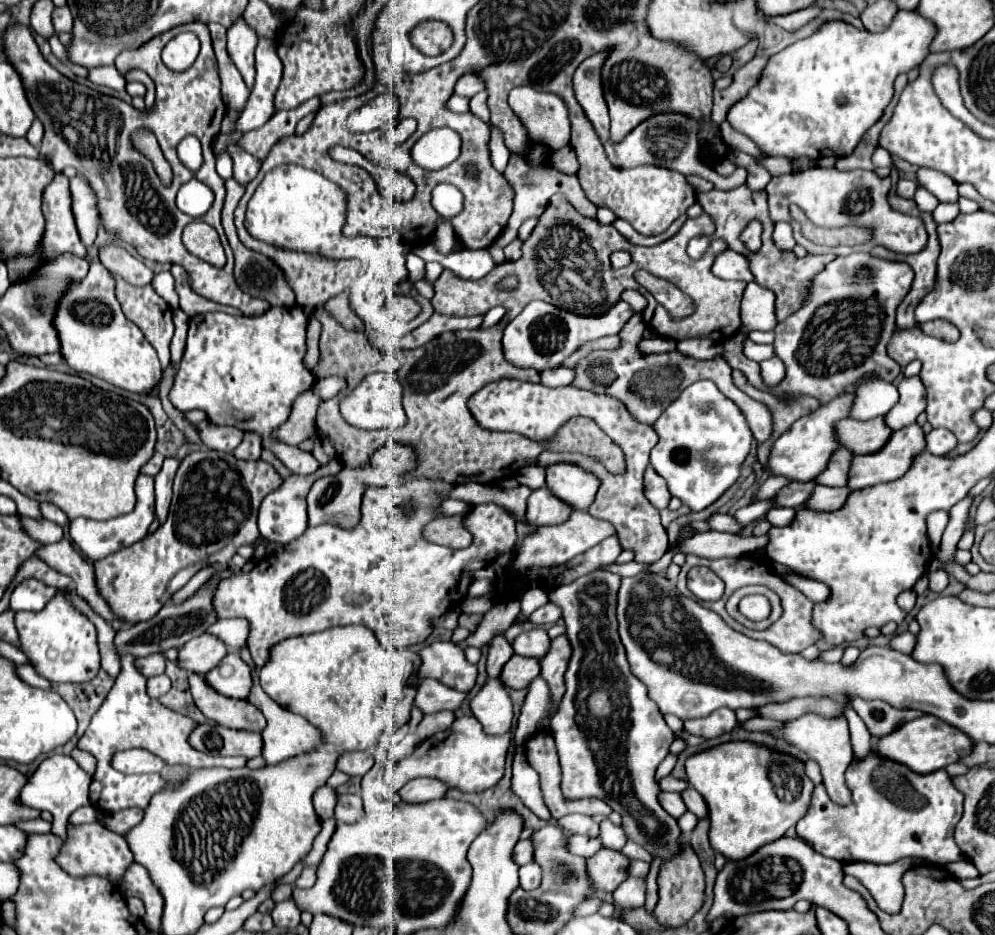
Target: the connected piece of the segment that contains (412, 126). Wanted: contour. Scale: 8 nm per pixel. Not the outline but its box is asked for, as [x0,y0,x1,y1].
[396,119,416,143]

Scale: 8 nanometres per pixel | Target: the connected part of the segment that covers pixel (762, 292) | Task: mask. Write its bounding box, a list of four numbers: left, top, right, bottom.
[740,281,778,335]

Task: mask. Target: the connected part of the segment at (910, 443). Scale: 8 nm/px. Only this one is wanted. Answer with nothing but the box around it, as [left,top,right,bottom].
[848,423,926,489]

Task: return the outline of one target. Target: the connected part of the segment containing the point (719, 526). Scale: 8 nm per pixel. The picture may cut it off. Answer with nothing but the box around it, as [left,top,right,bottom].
[708,513,744,535]

